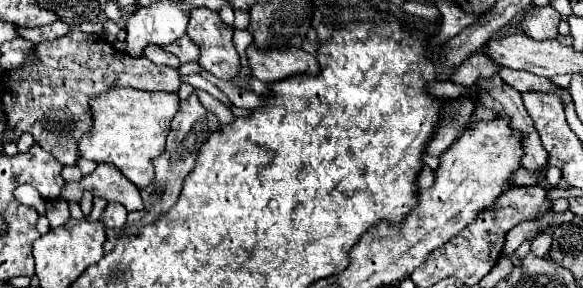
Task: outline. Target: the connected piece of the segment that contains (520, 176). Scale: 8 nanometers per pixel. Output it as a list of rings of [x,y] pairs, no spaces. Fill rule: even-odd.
[[[520,167],[515,170],[515,176],[511,178],[511,186],[531,186],[535,185],[541,178],[546,177],[546,168],[541,172],[529,172]]]

